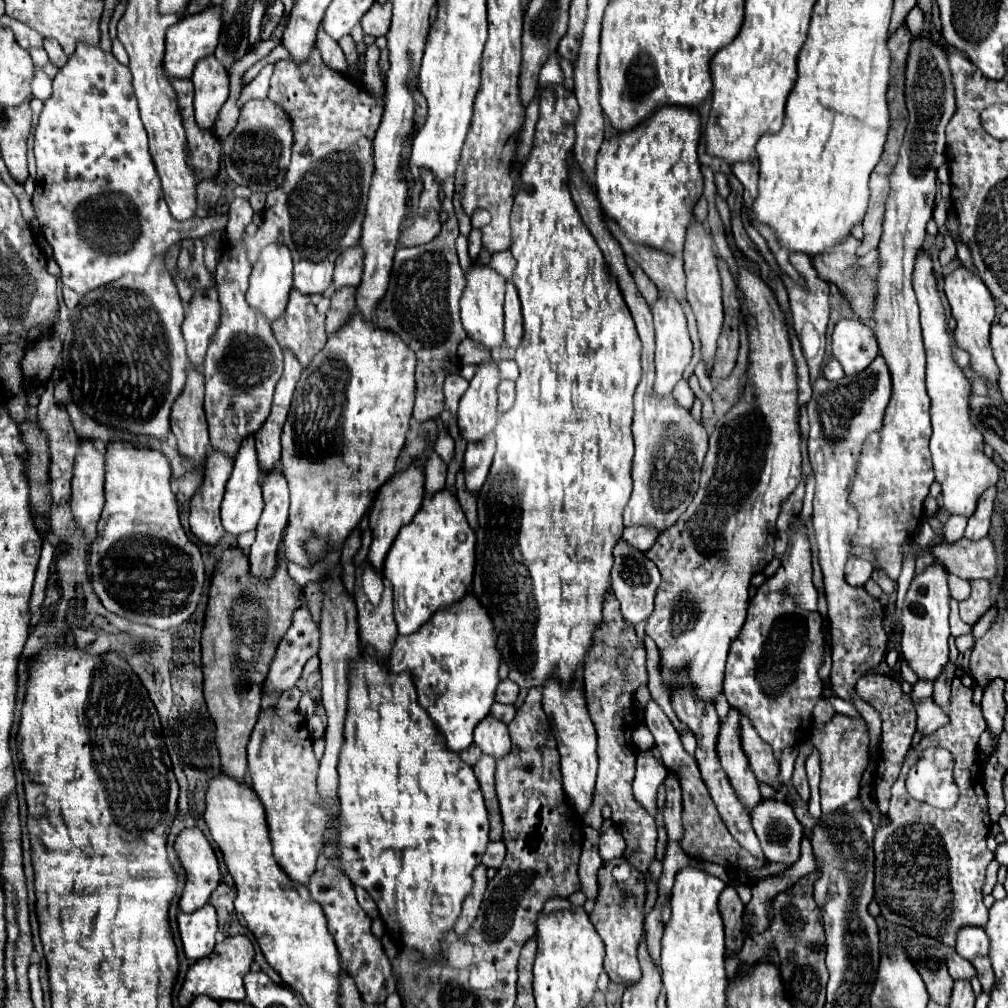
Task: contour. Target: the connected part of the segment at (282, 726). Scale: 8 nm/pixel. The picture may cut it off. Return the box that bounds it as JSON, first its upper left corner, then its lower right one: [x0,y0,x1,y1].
[247,710,325,886]

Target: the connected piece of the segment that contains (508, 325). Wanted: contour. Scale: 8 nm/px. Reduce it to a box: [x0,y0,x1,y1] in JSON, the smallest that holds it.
[505,280,523,348]

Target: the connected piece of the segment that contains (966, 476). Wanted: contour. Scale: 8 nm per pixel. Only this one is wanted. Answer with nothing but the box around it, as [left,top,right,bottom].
[913,252,1001,516]

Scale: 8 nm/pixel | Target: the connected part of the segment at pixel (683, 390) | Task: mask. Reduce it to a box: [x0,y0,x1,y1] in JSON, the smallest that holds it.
[673,380,695,410]

